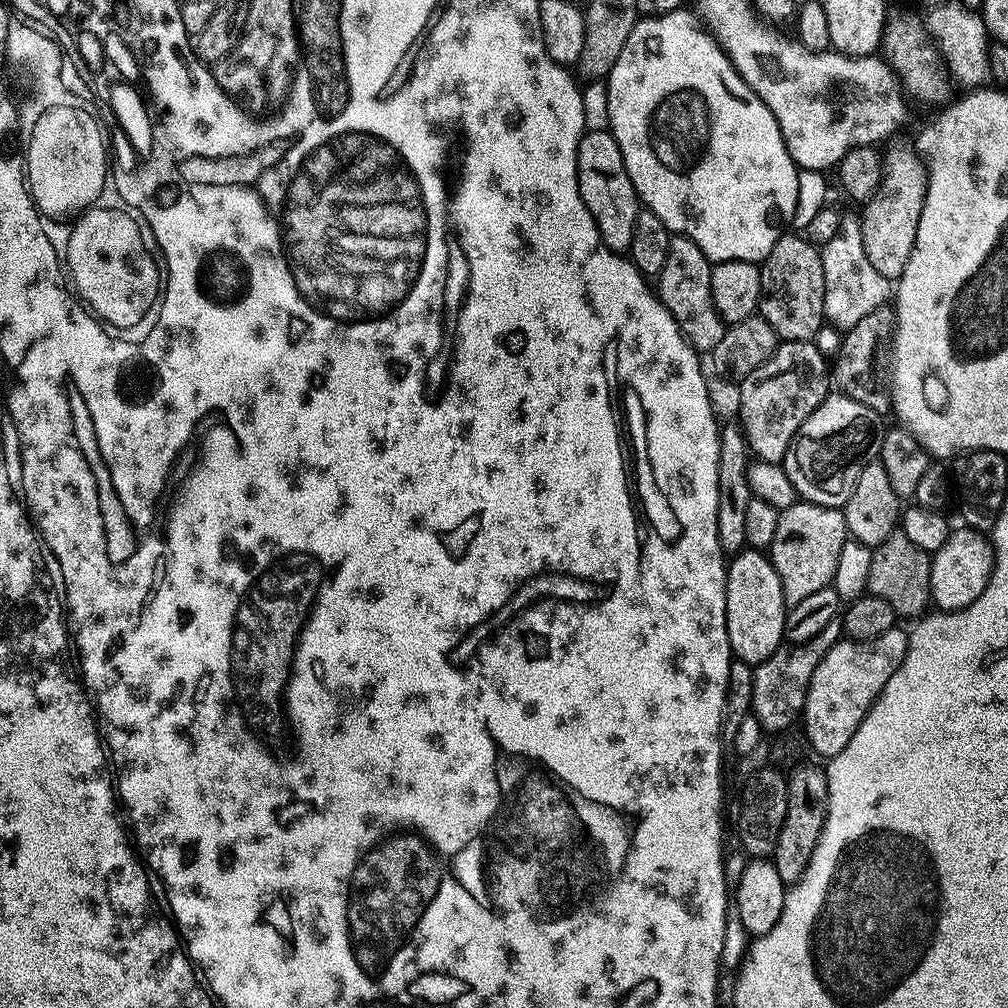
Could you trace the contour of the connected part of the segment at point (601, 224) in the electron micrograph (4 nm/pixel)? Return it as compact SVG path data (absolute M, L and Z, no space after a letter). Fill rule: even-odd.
M585 131L576 151L576 173L582 202L586 202L586 210L590 210L598 226L600 240L613 254L627 253L634 238L634 222L642 208L638 203L636 187L630 182L622 150L612 137L611 131Z

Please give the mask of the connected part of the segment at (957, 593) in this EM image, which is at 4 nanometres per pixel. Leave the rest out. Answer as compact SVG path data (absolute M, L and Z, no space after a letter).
M972 528L949 531L946 542L931 557L932 569L928 572L928 584L932 587L932 600L944 610L964 608L982 590L986 590L994 567L994 548L989 537Z

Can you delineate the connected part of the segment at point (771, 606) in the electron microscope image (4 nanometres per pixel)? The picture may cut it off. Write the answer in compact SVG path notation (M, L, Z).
M745 550L739 554L733 555L731 557L730 563L726 568L726 579L724 581L726 586L726 630L728 631L728 644L732 647L732 655L735 659L746 662L753 666L760 664L766 658L770 658L770 654L774 654L776 649L781 647L783 638L786 636L786 628L784 632L784 612L786 613L786 605L784 602L784 595L782 594L782 586L780 585L780 579L778 574L774 570L771 559L763 551L760 550Z

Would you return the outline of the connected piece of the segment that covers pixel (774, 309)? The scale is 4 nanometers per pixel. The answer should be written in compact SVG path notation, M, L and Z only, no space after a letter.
M819 255L812 265L801 264L799 267L786 270L782 276L774 275L768 261L761 261L760 265L759 315L774 329L781 341L811 341L824 324L825 270L823 255Z

